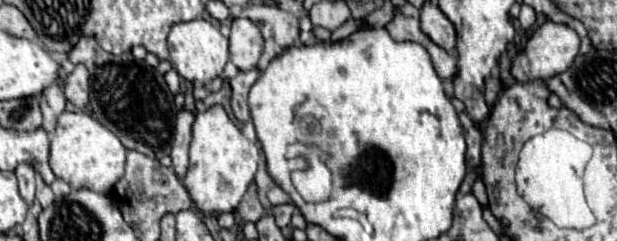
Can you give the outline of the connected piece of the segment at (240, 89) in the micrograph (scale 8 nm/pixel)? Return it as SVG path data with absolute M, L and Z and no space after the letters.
M252 68L248 72L238 72L230 80L230 86L232 86L232 110L234 110L234 116L240 122L246 122L250 118L248 92L250 92L252 84L258 80L258 76L260 76L260 70L258 68Z

